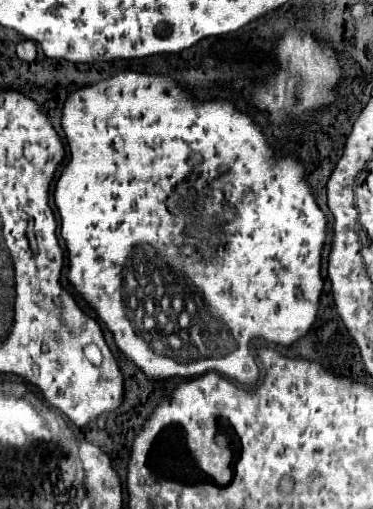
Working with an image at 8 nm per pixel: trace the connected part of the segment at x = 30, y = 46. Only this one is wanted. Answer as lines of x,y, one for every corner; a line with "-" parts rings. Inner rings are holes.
21,41
17,43
17,57
21,61
33,61
37,55
37,45
33,41

